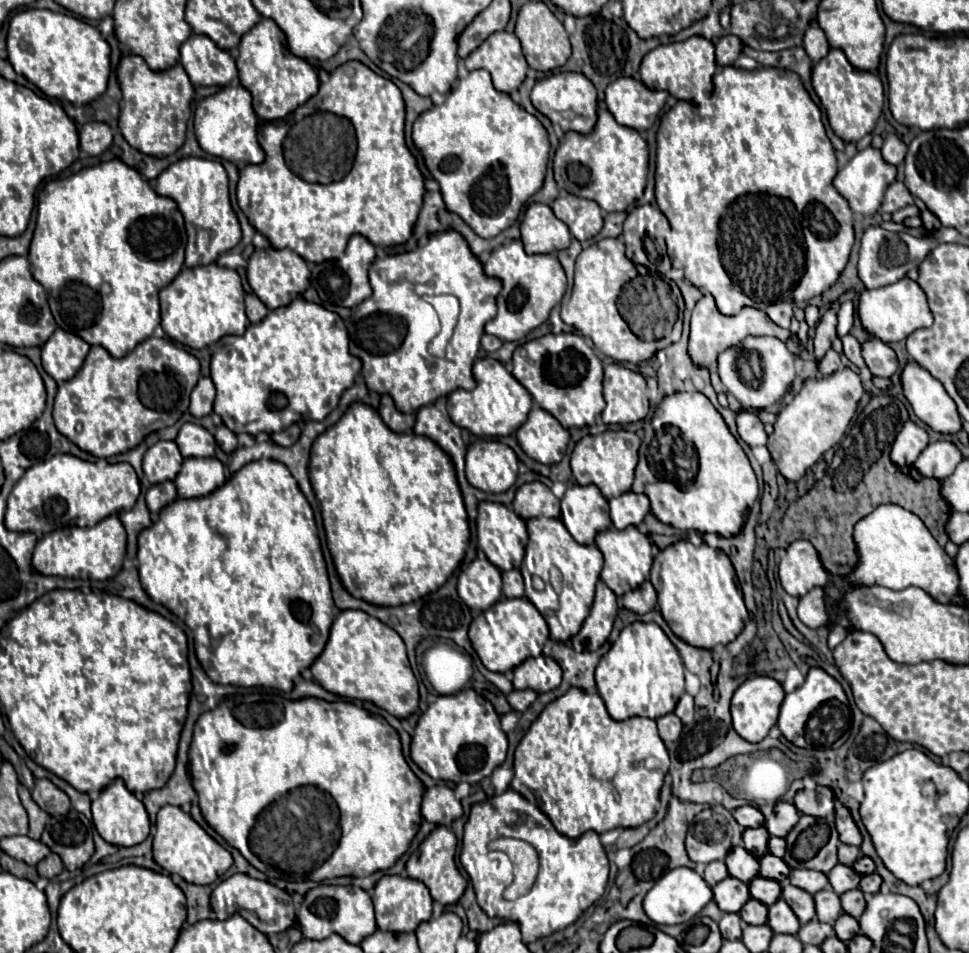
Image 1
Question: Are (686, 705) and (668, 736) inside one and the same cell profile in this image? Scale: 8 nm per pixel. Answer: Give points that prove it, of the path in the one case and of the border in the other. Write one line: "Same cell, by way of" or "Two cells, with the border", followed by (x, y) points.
Two cells, with the border (674, 713), (676, 714), (676, 716), (678, 716), (678, 718), (680, 718), (682, 724), (685, 727)

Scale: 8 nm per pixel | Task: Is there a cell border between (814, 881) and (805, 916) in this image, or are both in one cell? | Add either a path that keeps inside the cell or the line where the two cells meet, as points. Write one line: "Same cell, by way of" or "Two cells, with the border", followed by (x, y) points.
Two cells, with the border (786, 880), (790, 884), (792, 884), (792, 886), (802, 888), (802, 890), (810, 892), (810, 894), (814, 895)

